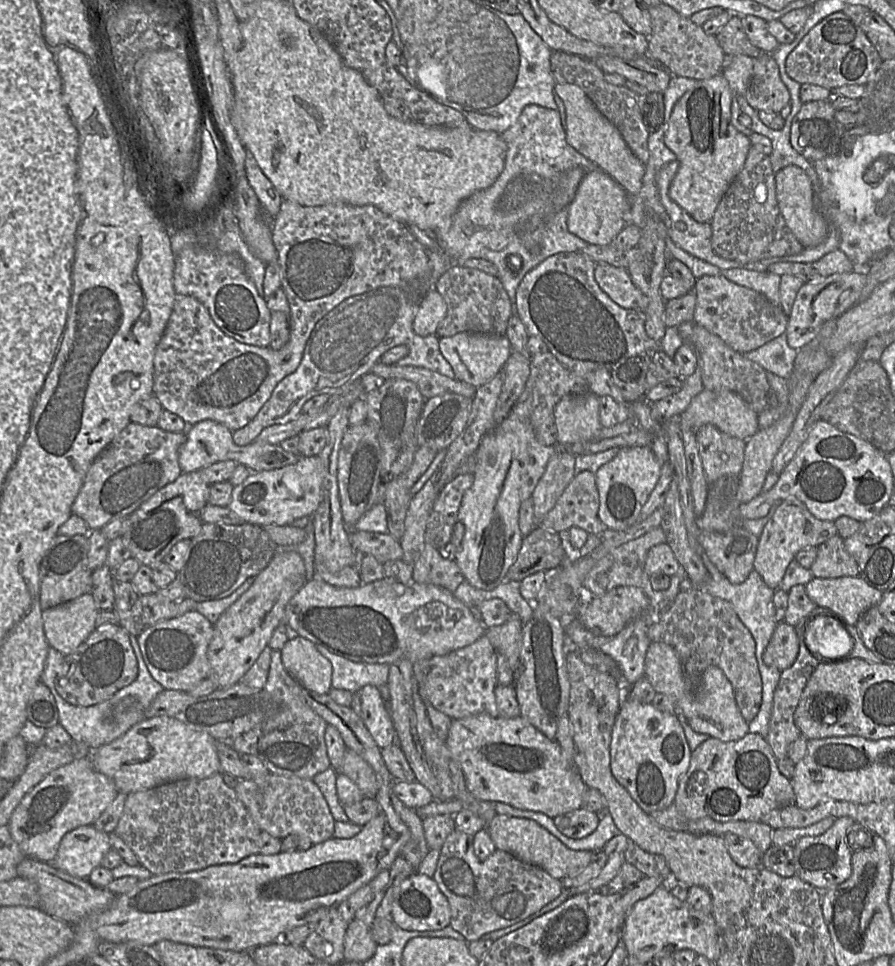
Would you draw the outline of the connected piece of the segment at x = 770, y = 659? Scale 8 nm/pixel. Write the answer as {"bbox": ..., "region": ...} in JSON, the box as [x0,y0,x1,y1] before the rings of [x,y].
{"bbox":[764,622,799,672],"region":[[[778,622],[764,651],[764,663],[782,672],[793,665],[798,652],[799,640],[795,628],[786,622]]]}

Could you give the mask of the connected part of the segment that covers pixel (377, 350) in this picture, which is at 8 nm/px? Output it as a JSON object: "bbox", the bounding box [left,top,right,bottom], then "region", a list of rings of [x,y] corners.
{"bbox":[232,286,455,446],"region":[[[393,286],[380,287],[367,293],[350,297],[341,302],[317,322],[306,343],[298,368],[277,384],[269,400],[246,426],[232,431],[234,443],[238,446],[246,446],[255,441],[256,437],[265,428],[272,425],[285,424],[296,419],[302,413],[302,407],[305,402],[314,396],[319,394],[332,396],[342,392],[343,389],[355,380],[369,373],[383,354],[399,345],[407,346],[409,353],[393,365],[399,367],[421,367],[455,379],[453,368],[440,352],[440,338],[437,334],[421,337],[414,332],[413,321],[417,311],[418,302],[412,300],[403,289]]]}

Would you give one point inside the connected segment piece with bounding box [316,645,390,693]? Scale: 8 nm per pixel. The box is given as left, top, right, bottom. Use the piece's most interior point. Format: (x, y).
(347, 675)

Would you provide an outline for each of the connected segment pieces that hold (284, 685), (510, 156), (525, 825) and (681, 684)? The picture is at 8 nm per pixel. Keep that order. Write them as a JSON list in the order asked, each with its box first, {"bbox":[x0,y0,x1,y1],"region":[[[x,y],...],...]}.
[{"bbox":[230,650,331,779],"region":[[[272,650],[269,673],[264,690],[278,704],[278,711],[250,731],[230,740],[233,749],[257,757],[270,773],[312,779],[331,766],[325,743],[328,723],[307,703],[309,693],[285,669],[281,650]]]},{"bbox":[428,102,600,283],"region":[[[556,102],[557,104],[557,110],[554,110],[554,109],[548,109],[548,108],[545,108],[545,107],[542,107],[542,106],[539,106],[539,105],[528,105],[526,106],[523,111],[521,112],[519,118],[517,119],[516,123],[514,125],[512,125],[509,129],[507,129],[505,132],[503,132],[501,134],[503,140],[505,141],[506,145],[507,145],[507,153],[506,153],[506,158],[505,158],[505,164],[504,164],[504,168],[503,168],[503,171],[501,172],[501,174],[499,175],[499,177],[496,179],[496,181],[488,188],[486,189],[483,189],[483,190],[480,190],[480,191],[477,191],[475,192],[474,194],[472,194],[470,197],[468,197],[467,199],[465,199],[460,205],[459,207],[457,208],[456,212],[454,213],[454,215],[452,216],[452,218],[446,222],[442,227],[440,227],[439,229],[435,230],[439,240],[440,240],[440,250],[438,251],[429,251],[428,252],[428,255],[429,255],[429,268],[430,268],[430,272],[431,272],[431,282],[433,283],[436,283],[438,281],[438,279],[446,272],[448,271],[453,265],[460,265],[462,262],[466,261],[467,259],[473,259],[473,258],[476,258],[476,259],[484,259],[484,260],[487,260],[489,262],[491,262],[492,264],[495,265],[495,267],[497,268],[497,275],[499,275],[499,272],[503,273],[503,268],[506,268],[506,266],[510,267],[511,270],[514,270],[514,268],[516,267],[516,269],[514,270],[514,274],[519,274],[519,275],[526,275],[531,269],[535,268],[537,265],[539,265],[541,262],[543,262],[544,260],[546,260],[547,258],[553,256],[553,255],[556,255],[556,254],[559,254],[559,253],[563,253],[563,252],[576,252],[576,251],[581,251],[584,247],[586,247],[587,244],[585,241],[583,241],[582,239],[580,239],[579,237],[575,236],[574,234],[570,233],[569,230],[568,230],[568,207],[562,209],[561,211],[559,211],[558,213],[556,213],[552,219],[549,221],[549,223],[547,224],[546,228],[543,230],[543,241],[542,241],[542,247],[539,251],[539,253],[534,253],[530,250],[528,250],[523,244],[522,242],[520,241],[519,237],[517,236],[516,232],[515,232],[515,226],[520,222],[522,221],[523,219],[533,215],[534,213],[536,213],[540,208],[542,208],[546,201],[549,199],[549,197],[556,191],[557,187],[558,187],[558,184],[559,184],[559,180],[560,180],[560,177],[562,176],[562,174],[571,169],[571,168],[575,168],[575,167],[580,167],[580,168],[583,168],[586,173],[589,173],[590,171],[592,170],[595,170],[595,169],[600,169],[598,168],[598,166],[591,162],[589,159],[587,159],[586,157],[584,157],[583,155],[581,155],[578,151],[576,151],[572,146],[570,146],[566,140],[566,134],[565,134],[565,130],[564,130],[564,127],[562,125],[562,122],[561,122],[561,118],[560,118],[560,109],[559,109],[559,106],[558,106],[558,103]]]},{"bbox":[485,814,594,879],"region":[[[497,814],[485,828],[496,849],[508,852],[520,860],[536,865],[556,879],[580,873],[590,862],[594,852],[571,850],[547,829],[534,820]]]},{"bbox":[644,642,749,742],"region":[[[651,642],[644,660],[644,677],[656,693],[671,697],[691,729],[723,742],[737,741],[749,731],[748,722],[737,706],[733,687],[724,672],[717,666],[709,666],[697,683],[692,683],[683,671],[676,651],[664,642]]]}]

